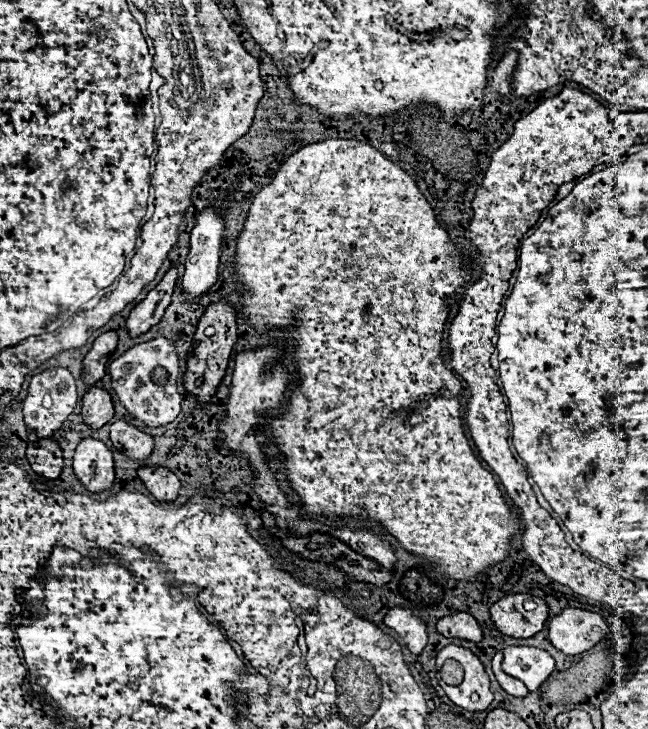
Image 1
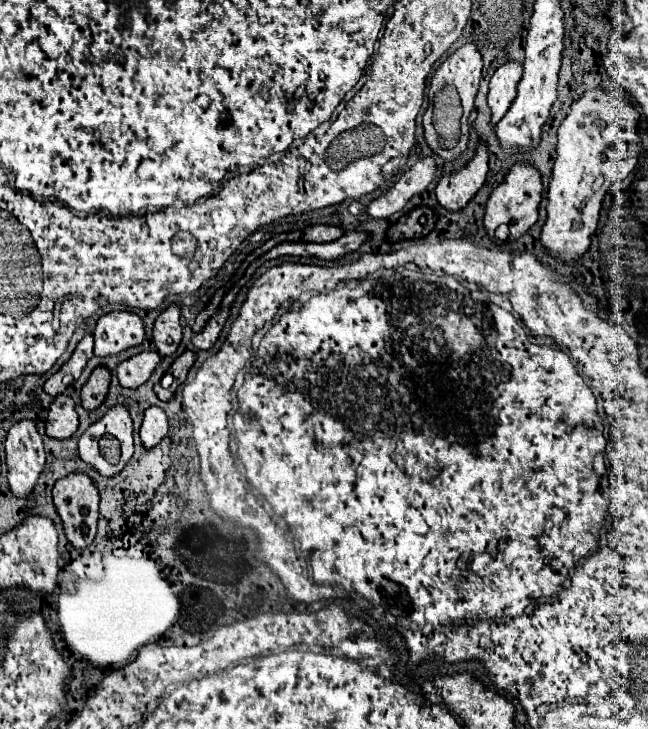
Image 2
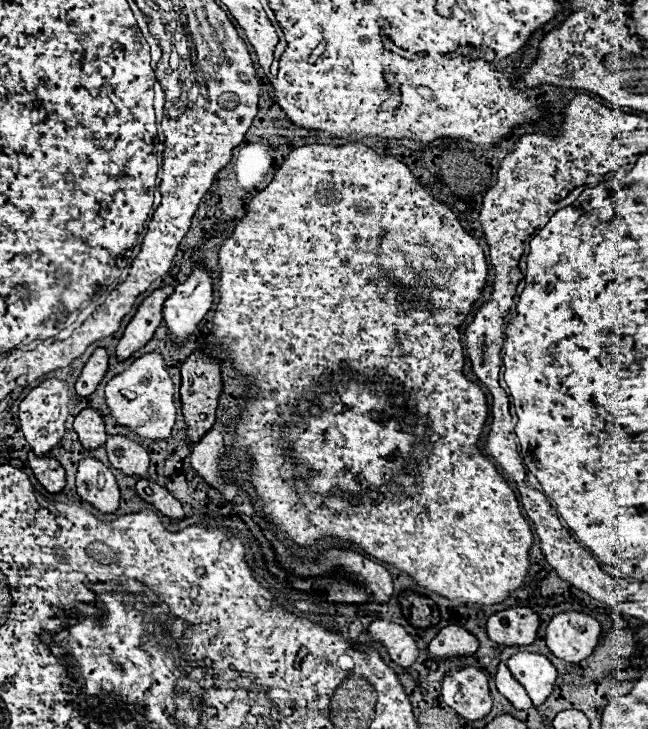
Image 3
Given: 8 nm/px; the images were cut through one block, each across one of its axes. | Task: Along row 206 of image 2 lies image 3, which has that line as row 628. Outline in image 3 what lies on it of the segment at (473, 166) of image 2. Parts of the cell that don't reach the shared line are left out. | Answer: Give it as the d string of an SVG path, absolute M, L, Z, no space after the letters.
M446 626L428 644L426 650L430 660L466 658L478 650L478 640L470 632L466 632L462 626Z

